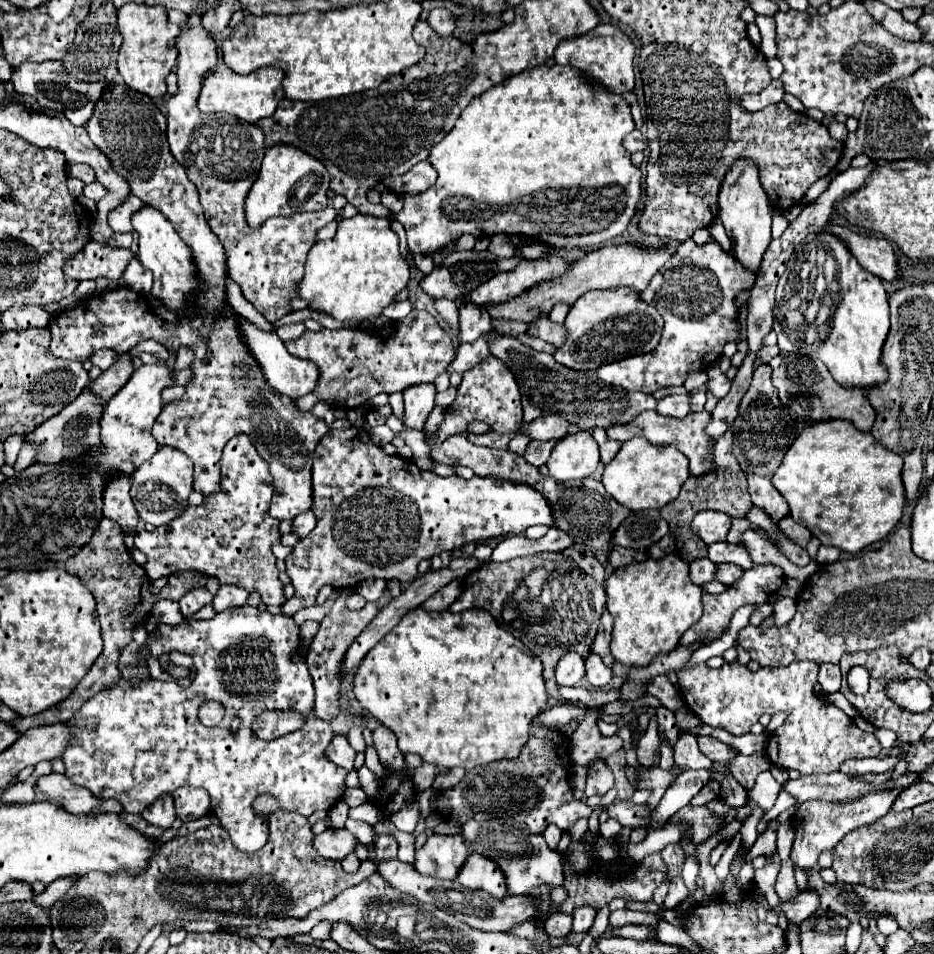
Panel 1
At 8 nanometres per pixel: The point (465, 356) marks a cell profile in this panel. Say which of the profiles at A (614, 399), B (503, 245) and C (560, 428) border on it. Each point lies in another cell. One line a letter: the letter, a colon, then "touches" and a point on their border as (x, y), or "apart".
A: touches (488, 344)
B: apart
C: apart

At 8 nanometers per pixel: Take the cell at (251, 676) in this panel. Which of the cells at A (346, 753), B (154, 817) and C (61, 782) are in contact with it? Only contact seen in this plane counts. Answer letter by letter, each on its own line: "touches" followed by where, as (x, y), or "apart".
A: touches (333, 761)
B: touches (154, 801)
C: touches (92, 793)

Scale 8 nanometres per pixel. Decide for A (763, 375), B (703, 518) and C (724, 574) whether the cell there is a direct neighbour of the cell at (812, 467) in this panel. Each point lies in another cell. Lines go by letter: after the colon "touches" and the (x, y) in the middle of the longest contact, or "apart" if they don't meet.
A: touches (776, 469)
B: apart
C: apart

